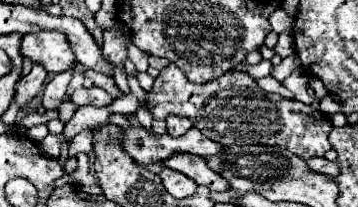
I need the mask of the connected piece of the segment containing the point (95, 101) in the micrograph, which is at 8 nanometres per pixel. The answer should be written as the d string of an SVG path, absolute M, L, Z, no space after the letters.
M79 87L79 89L72 94L71 101L76 107L82 105L101 107L101 105L109 105L113 99L111 99L105 91L99 91L99 87L91 87L91 89Z

